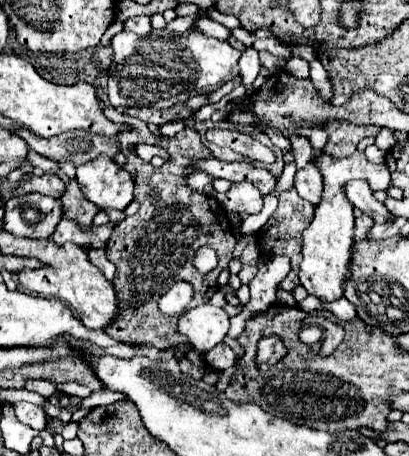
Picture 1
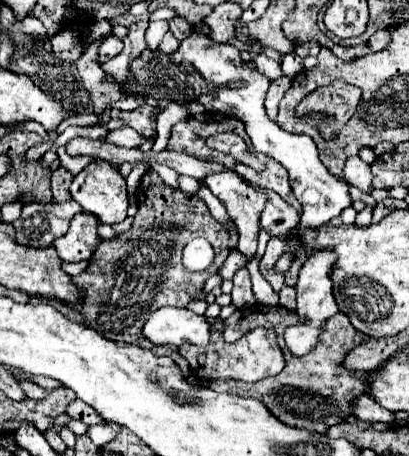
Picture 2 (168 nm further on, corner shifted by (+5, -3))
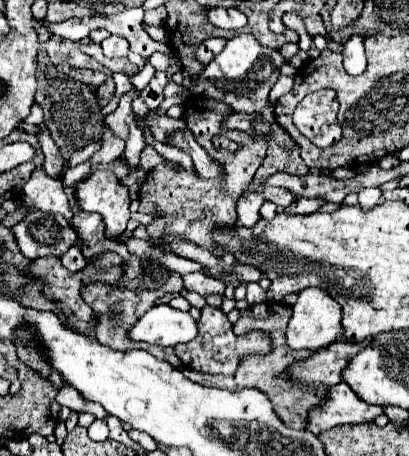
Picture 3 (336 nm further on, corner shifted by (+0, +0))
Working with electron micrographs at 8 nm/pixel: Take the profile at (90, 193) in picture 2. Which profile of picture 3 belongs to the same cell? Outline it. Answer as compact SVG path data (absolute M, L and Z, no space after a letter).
M97 170L75 186L79 208L99 212L105 222L105 236L117 238L129 222L129 192L111 170Z

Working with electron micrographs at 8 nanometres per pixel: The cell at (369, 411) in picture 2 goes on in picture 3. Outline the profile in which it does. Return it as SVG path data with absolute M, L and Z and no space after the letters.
M341 382L329 388L329 400L323 406L309 412L307 430L311 430L313 434L319 434L339 424L373 422L381 414L383 414L383 408L365 404L357 394L353 394L347 382Z

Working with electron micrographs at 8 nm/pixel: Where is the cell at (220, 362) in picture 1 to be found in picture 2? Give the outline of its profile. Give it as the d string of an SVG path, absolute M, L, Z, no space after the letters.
M210 325L210 341L206 345L186 345L186 349L184 345L180 345L178 353L190 361L192 371L202 379L240 379L244 383L254 383L262 377L278 375L284 365L284 357L276 343L276 335L270 329L262 327L252 329L234 343L226 343L222 331Z

